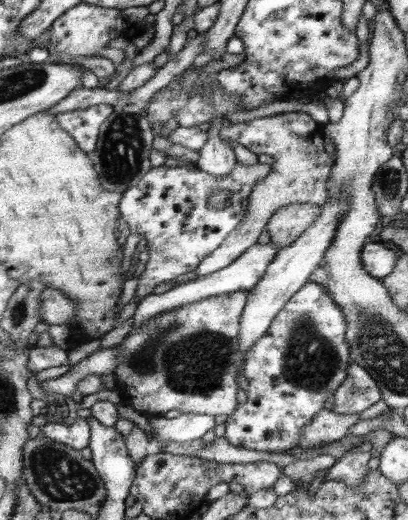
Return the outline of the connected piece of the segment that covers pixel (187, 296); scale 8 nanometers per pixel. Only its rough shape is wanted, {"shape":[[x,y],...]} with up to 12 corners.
{"shape":[[254,244],[230,266],[141,298],[132,330],[210,296],[250,291],[278,254]]}

